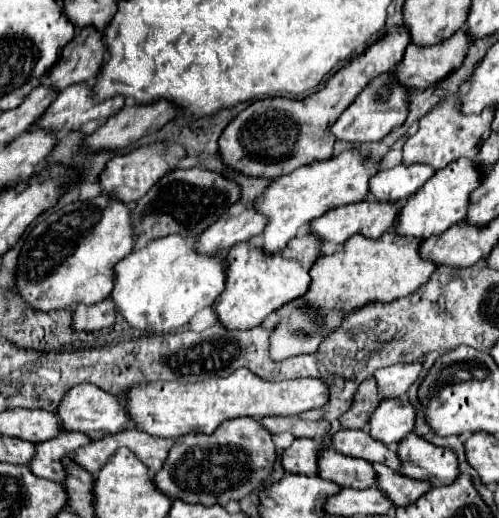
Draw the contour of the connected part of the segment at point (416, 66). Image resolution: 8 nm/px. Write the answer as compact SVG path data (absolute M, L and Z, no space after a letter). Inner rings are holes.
M459 29L449 39L437 45L415 45L411 43L405 51L403 61L397 65L397 77L401 83L413 89L427 89L449 73L457 71L467 57L469 37Z

